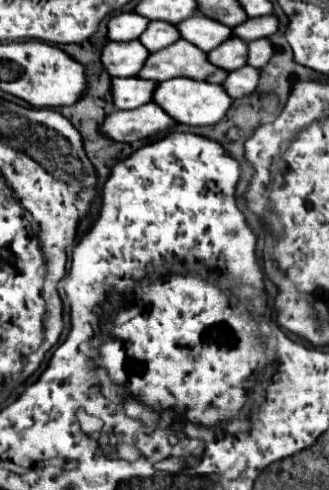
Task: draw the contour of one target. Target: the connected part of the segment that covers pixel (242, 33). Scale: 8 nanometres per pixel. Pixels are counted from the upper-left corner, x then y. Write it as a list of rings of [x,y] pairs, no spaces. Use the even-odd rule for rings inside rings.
[[[258,16],[258,18],[250,18],[246,20],[244,24],[236,26],[234,28],[234,36],[246,40],[246,42],[252,42],[252,40],[258,40],[258,38],[268,38],[272,36],[280,26],[280,20],[276,16]]]

